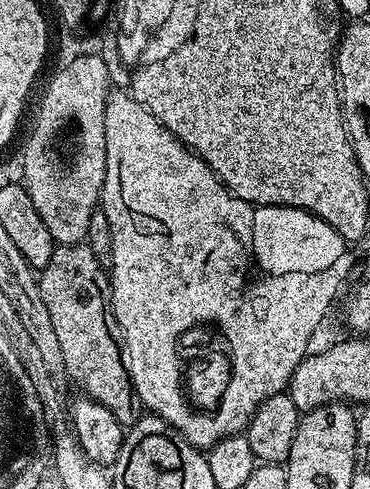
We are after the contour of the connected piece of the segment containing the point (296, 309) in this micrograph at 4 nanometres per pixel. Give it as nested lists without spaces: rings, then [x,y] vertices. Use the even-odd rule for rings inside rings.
[[[116,90],[109,91],[108,97],[106,98],[106,118],[104,119],[104,125],[106,126],[106,170],[104,171],[104,191],[102,193],[102,211],[106,214],[106,218],[110,222],[110,234],[112,235],[112,262],[110,265],[110,316],[114,321],[115,327],[118,329],[118,343],[120,346],[120,353],[122,354],[122,362],[126,366],[128,371],[128,377],[132,383],[132,390],[137,401],[140,400],[145,404],[147,411],[154,416],[160,416],[164,421],[177,432],[179,439],[185,444],[192,444],[195,448],[201,450],[207,450],[212,448],[219,440],[224,440],[227,436],[239,436],[247,429],[248,423],[252,421],[253,416],[256,415],[256,411],[260,409],[261,404],[268,400],[274,394],[285,391],[288,387],[288,382],[294,370],[300,361],[304,359],[309,348],[304,344],[304,340],[300,340],[300,344],[296,344],[296,340],[292,340],[292,336],[304,336],[304,332],[310,332],[313,335],[317,335],[317,331],[313,328],[300,328],[300,324],[318,324],[316,320],[320,321],[323,325],[326,317],[328,316],[328,307],[332,304],[332,299],[339,294],[340,283],[339,277],[329,276],[325,277],[324,280],[320,280],[319,275],[312,276],[312,280],[308,280],[308,276],[290,276],[286,274],[285,277],[274,277],[265,275],[262,280],[258,281],[257,284],[252,284],[249,288],[244,288],[244,248],[246,252],[246,244],[240,239],[242,238],[241,233],[228,232],[228,224],[224,224],[224,212],[240,212],[240,208],[236,208],[236,204],[232,204],[232,193],[225,188],[224,184],[212,173],[210,166],[205,160],[201,160],[195,152],[184,147],[179,140],[176,139],[174,133],[166,128],[162,122],[158,122],[158,119],[154,118],[153,114],[147,112],[142,105],[134,100],[132,95],[127,91],[116,92]]]

